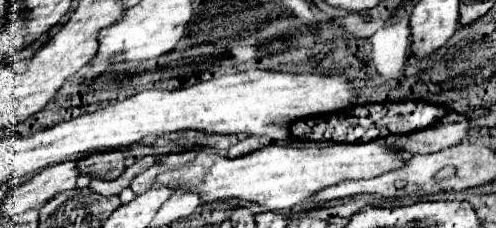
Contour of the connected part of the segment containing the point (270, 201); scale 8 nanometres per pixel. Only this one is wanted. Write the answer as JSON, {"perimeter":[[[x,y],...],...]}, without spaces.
{"perimeter":[[[381,140],[357,142],[357,144],[337,144],[329,146],[303,146],[293,148],[285,142],[271,142],[251,154],[227,158],[215,152],[201,150],[197,160],[191,164],[169,168],[159,174],[155,184],[177,188],[195,188],[201,192],[201,202],[213,202],[221,198],[241,198],[247,202],[259,202],[267,210],[285,212],[291,210],[327,186],[339,184],[343,180],[359,180],[359,178],[375,178],[385,172],[403,168],[411,154],[393,148]]]}

